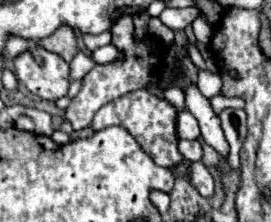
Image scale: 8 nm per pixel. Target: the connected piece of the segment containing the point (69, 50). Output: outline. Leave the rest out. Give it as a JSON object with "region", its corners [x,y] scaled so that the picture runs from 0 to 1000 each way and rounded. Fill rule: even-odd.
{"region":[[[225,117],[210,126],[188,162],[144,180],[137,198],[151,198],[166,225],[218,243],[240,279],[262,279],[269,252],[284,243],[284,171],[262,117]]]}

